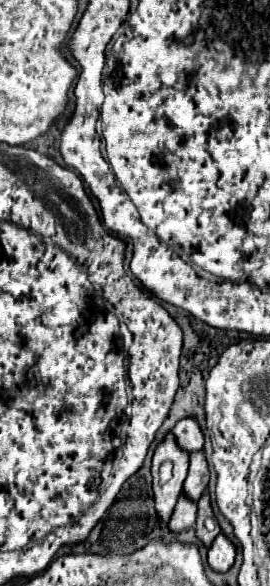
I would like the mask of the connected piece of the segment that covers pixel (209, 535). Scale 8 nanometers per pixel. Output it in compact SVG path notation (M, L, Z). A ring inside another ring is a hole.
M205 493L199 499L199 513L197 513L197 523L195 523L195 531L197 531L197 539L203 541L203 545L209 549L211 543L215 541L215 537L221 533L217 519L213 517L213 509L209 503L209 493Z

